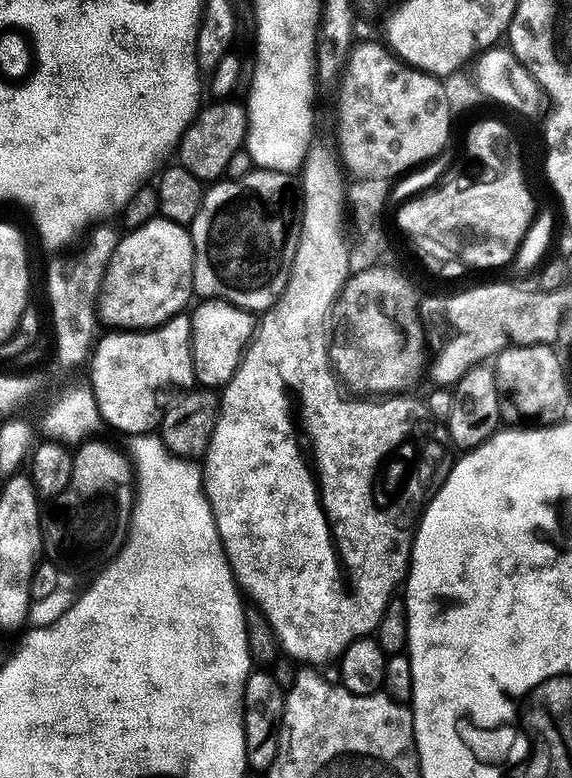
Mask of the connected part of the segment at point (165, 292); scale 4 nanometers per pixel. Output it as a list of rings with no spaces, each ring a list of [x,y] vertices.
[[[157,218],[125,231],[101,284],[99,319],[112,330],[156,328],[193,303],[193,278],[194,246],[192,233],[185,225]]]

